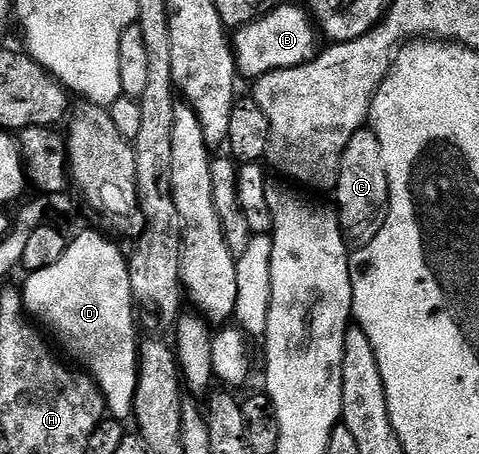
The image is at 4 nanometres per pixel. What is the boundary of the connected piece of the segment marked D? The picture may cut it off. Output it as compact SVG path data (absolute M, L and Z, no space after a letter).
M84 231L75 240L74 238L69 242L66 253L62 253L62 257L58 257L58 261L54 261L54 265L46 265L46 269L38 269L31 272L27 276L24 287L22 286L22 294L24 297L25 312L37 324L49 327L54 334L60 338L60 343L77 359L79 366L83 368L87 374L92 376L92 379L100 387L100 392L104 395L106 404L106 411L111 418L121 421L128 421L132 419L132 410L134 409L134 393L138 389L138 369L140 368L140 348L138 346L138 338L136 339L136 323L138 327L138 315L134 310L132 301L132 290L130 289L130 273L128 272L128 261L125 252L120 252L120 247L116 243L111 243L104 235L99 235L96 231Z

